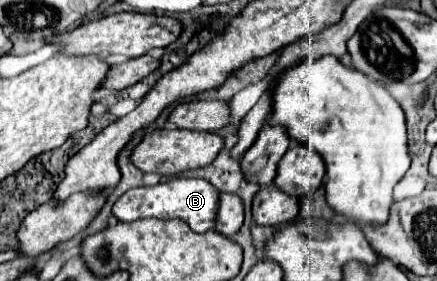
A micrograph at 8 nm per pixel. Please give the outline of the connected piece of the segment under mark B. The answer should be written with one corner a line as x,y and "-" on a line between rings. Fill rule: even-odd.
172,178
156,186
140,186
124,192
112,206
112,214
122,222
134,222
138,218
158,218
158,220
184,220
196,232
208,232
216,222
218,190
200,178

